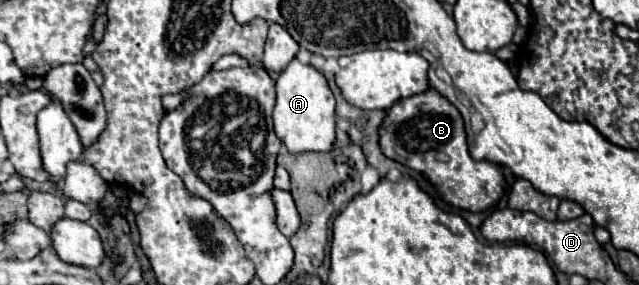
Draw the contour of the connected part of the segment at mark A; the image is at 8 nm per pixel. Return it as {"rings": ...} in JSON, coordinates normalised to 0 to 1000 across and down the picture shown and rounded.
{"rings":[[[465,207],[452,221],[452,235],[437,263],[430,291],[433,361],[427,389],[430,467],[437,495],[449,516],[452,537],[474,530],[515,530],[524,502],[524,340],[512,305],[512,284],[502,249],[487,228],[474,228]]]}

